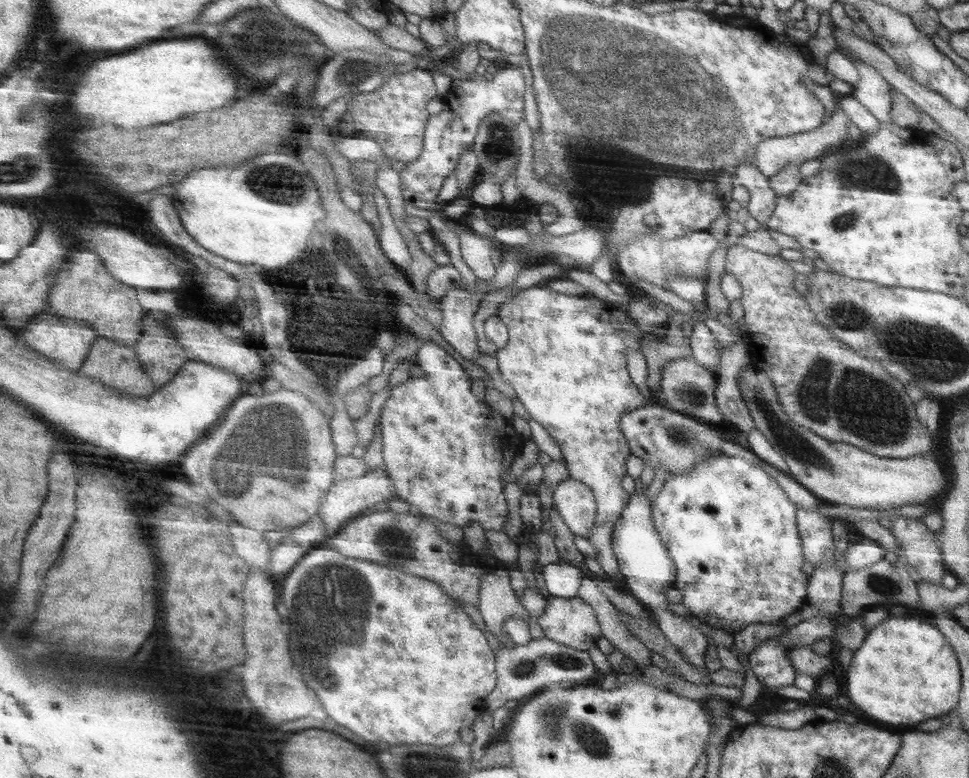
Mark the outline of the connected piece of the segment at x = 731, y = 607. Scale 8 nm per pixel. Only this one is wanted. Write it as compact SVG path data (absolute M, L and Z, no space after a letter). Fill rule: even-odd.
M724 453L704 458L704 461L700 461L692 471L688 471L684 475L670 477L666 480L662 490L651 503L651 515L659 536L662 538L666 549L677 566L677 577L674 587L678 587L683 592L683 602L680 603L688 606L692 612L692 616L714 628L721 628L734 635L746 628L748 624L754 624L755 622L777 624L778 622L782 622L786 614L800 612L804 608L807 604L809 577L801 569L806 560L802 553L802 541L800 541L797 527L797 507L790 500L782 485L774 480L766 470L762 470L760 466L756 466L756 464L744 460L742 457L732 457Z

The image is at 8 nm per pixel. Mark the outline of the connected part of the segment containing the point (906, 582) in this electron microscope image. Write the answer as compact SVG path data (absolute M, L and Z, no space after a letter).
M882 559L858 570L848 570L843 574L841 618L856 618L868 609L879 605L905 605L914 609L920 609L921 603L920 596L918 595L918 583L910 577L903 561L892 563Z

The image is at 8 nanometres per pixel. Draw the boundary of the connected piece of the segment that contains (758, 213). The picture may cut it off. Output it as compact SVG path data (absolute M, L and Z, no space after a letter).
M743 162L735 167L736 182L750 192L748 213L761 224L767 224L776 209L777 194L770 188L769 178L760 172L756 164Z

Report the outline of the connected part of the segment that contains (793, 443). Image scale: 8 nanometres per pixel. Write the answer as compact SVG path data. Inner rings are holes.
M752 362L745 363L737 381L755 428L782 455L790 476L818 498L834 505L888 511L906 504L924 505L950 488L950 475L936 460L939 449L910 458L880 458L847 443L825 440L786 416L775 384Z

